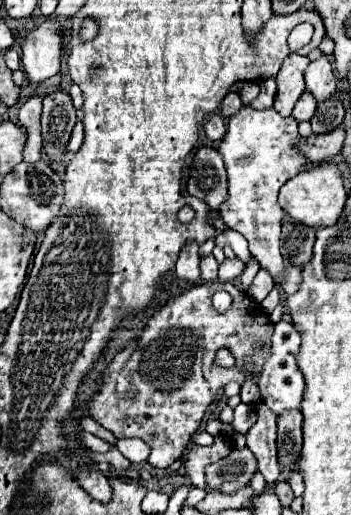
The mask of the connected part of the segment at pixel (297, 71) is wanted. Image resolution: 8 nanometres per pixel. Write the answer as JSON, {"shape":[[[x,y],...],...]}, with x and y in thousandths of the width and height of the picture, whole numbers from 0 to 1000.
{"shape":[[[829,105],[829,109],[812,113],[795,144],[783,148],[783,155],[789,155],[789,190],[783,190],[778,210],[795,221],[829,225],[829,214],[835,214],[840,198],[869,179],[863,140],[869,140],[875,124],[880,124],[880,113],[875,109]]]}

